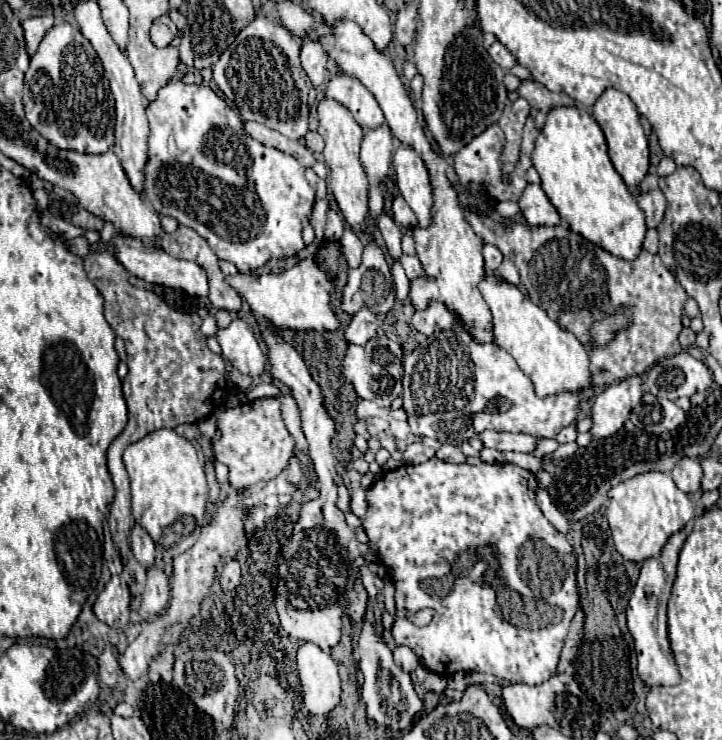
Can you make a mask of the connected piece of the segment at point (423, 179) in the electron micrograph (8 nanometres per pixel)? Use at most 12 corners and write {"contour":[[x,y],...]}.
{"contour":[[400,147],[396,181],[416,213],[416,227],[432,225],[432,183],[422,157]]}

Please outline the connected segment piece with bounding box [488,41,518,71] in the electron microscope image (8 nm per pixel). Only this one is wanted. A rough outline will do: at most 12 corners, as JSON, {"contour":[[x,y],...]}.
{"contour":[[492,43],[490,57],[506,71],[510,71],[518,61],[500,43]]}

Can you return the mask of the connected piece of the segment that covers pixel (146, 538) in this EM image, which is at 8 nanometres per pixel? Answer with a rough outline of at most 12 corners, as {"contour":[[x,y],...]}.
{"contour":[[138,523],[130,547],[144,567],[156,561],[154,541]]}

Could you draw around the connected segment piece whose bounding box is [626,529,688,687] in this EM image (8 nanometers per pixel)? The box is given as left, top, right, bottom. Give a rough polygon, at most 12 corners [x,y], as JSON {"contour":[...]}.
{"contour":[[688,529],[642,565],[626,607],[646,687],[678,685],[666,605]]}

